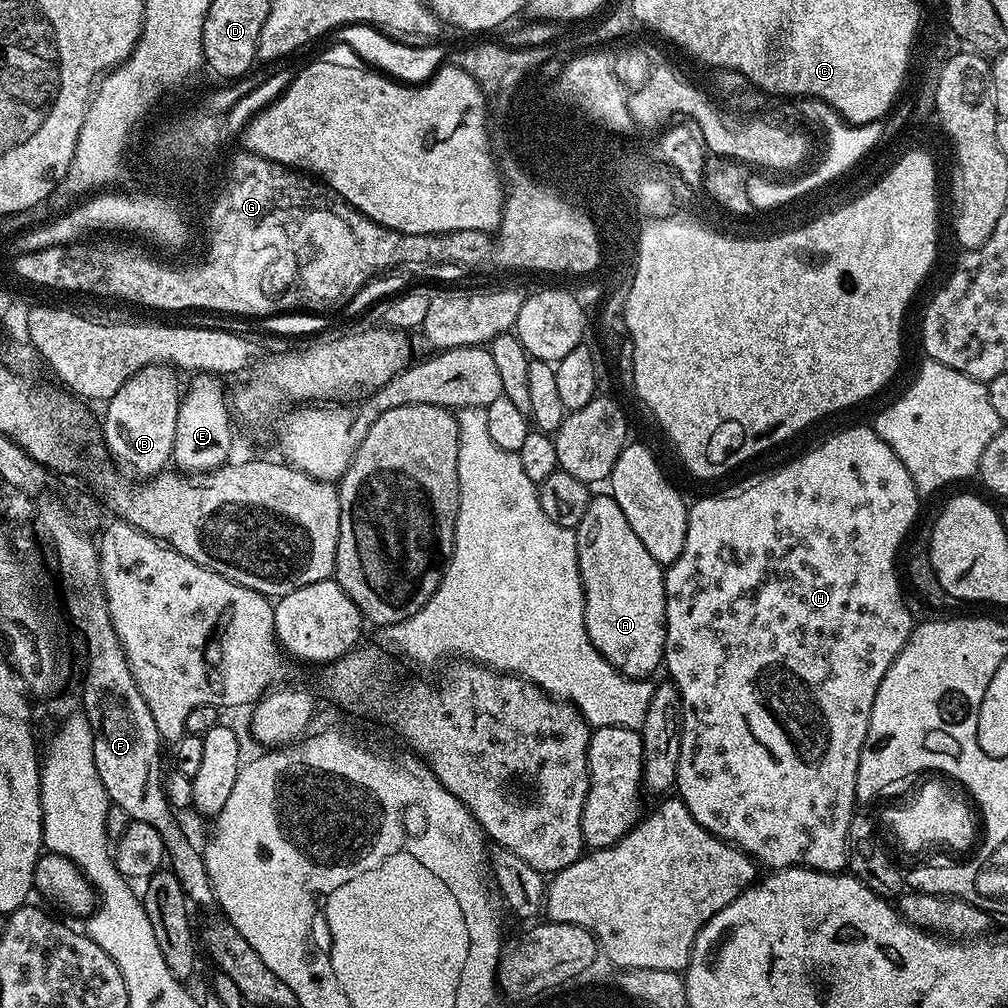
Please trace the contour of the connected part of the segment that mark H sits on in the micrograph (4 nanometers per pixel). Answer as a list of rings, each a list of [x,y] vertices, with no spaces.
[[[875,427],[868,428],[844,428],[841,432],[836,432],[833,436],[828,436],[817,448],[812,448],[809,452],[801,454],[797,460],[792,460],[789,464],[781,466],[777,472],[772,472],[769,476],[761,478],[757,484],[752,484],[749,488],[744,488],[741,492],[736,492],[733,496],[704,496],[701,500],[691,501],[688,510],[688,525],[686,526],[686,544],[682,546],[682,554],[673,564],[667,565],[664,574],[664,589],[666,590],[666,622],[664,623],[664,658],[663,667],[668,667],[667,679],[675,684],[680,702],[682,705],[682,719],[678,729],[680,738],[680,749],[678,750],[679,769],[676,774],[675,791],[678,799],[688,807],[690,814],[710,834],[714,834],[719,840],[733,844],[735,848],[741,848],[747,856],[752,857],[757,865],[765,869],[775,870],[777,868],[813,868],[819,872],[838,872],[843,873],[848,866],[848,828],[852,824],[854,809],[857,807],[856,799],[856,779],[858,778],[858,762],[860,761],[860,751],[866,742],[866,734],[870,726],[870,710],[874,706],[874,694],[878,694],[878,686],[890,670],[894,658],[902,650],[902,646],[908,641],[908,635],[912,633],[914,619],[908,613],[908,608],[904,605],[904,596],[900,593],[900,580],[896,577],[896,551],[900,548],[900,543],[904,540],[904,535],[912,528],[912,523],[916,520],[916,515],[920,512],[920,500],[916,483],[910,478],[906,466],[882,442],[882,438],[876,432]]]

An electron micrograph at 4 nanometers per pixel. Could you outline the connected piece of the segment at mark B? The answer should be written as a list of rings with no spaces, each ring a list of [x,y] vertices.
[[[149,364],[125,380],[116,395],[106,402],[100,434],[117,469],[127,477],[147,479],[163,471],[171,461],[177,411],[180,409],[180,385],[171,365]]]

